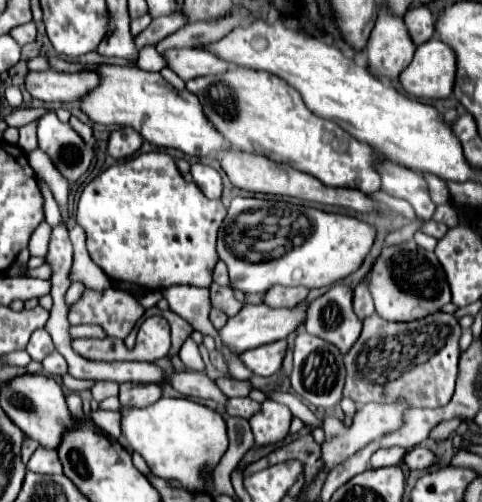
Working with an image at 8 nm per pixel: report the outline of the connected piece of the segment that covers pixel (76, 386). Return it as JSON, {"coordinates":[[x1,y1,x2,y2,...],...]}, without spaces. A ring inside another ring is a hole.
{"coordinates":[[68,373,62,377,63,385,70,391,81,391,91,389,95,384,93,380,80,380,72,377]]}

